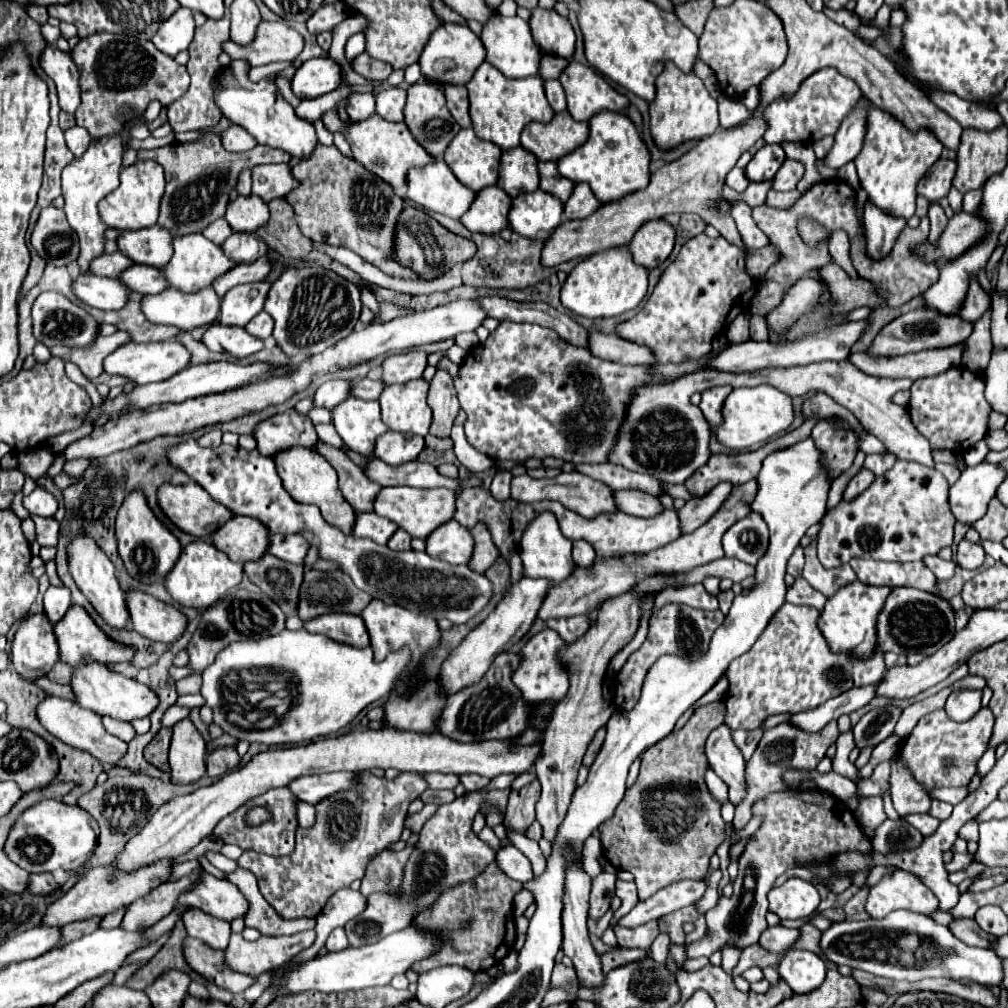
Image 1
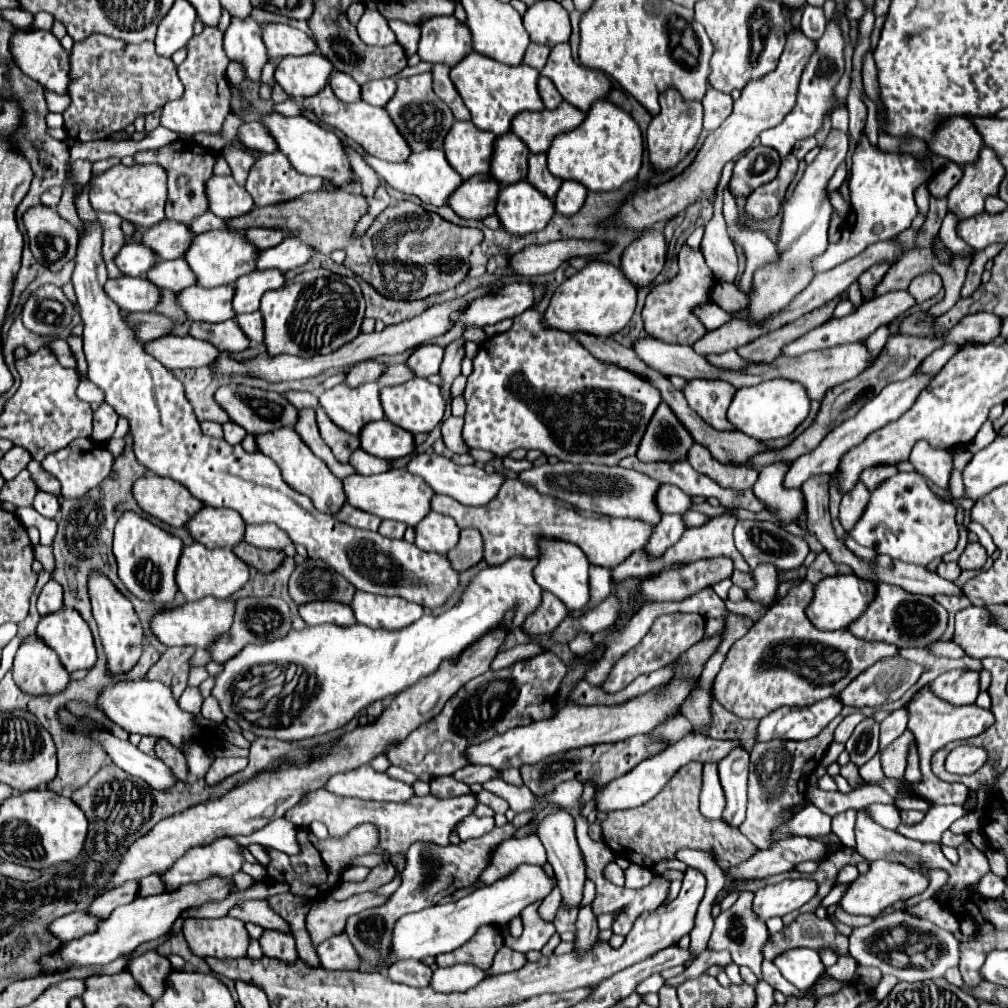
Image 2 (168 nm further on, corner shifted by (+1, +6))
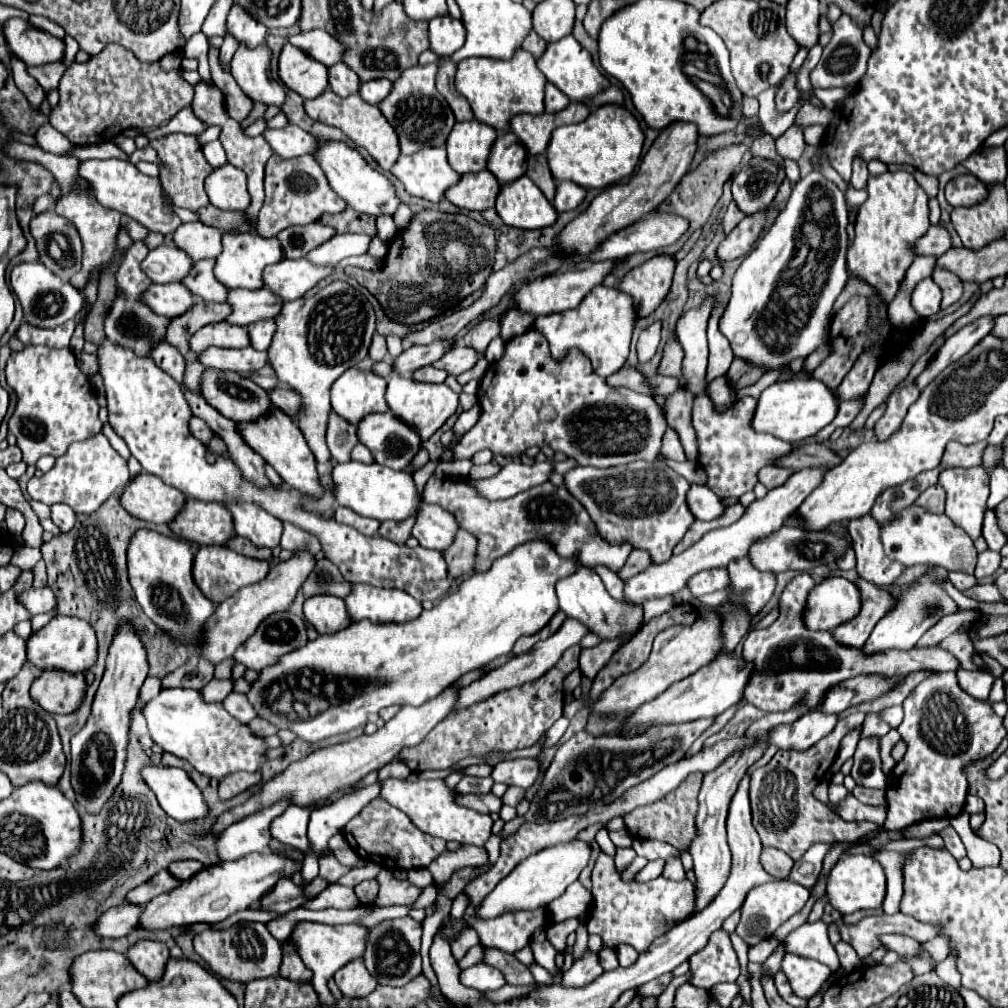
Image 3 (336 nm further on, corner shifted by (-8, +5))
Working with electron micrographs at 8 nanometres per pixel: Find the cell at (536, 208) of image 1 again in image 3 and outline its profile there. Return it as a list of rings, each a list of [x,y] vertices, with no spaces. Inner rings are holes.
[[[527,175],[501,187],[495,211],[505,225],[517,229],[543,229],[557,219],[553,205],[543,199],[543,193],[531,183],[531,179],[527,179]]]

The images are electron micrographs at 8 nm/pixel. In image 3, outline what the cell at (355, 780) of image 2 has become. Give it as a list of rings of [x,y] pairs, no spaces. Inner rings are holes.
[[[387,779],[383,781],[381,797],[385,797],[391,805],[399,807],[417,829],[425,831],[431,837],[441,837],[445,841],[457,841],[461,845],[477,845],[483,847],[491,835],[491,817],[477,813],[475,809],[463,807],[457,803],[457,791],[447,787],[443,779],[433,781],[403,781],[403,779]]]

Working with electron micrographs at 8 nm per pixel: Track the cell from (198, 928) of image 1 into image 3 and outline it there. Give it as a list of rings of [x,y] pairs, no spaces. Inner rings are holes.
[[[235,923],[223,931],[203,931],[195,935],[195,951],[223,979],[247,985],[279,973],[281,945],[263,923]]]

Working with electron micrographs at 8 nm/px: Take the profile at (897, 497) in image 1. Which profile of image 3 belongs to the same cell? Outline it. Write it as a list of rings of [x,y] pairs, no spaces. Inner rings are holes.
[[[911,505],[907,511],[901,513],[895,521],[881,527],[881,541],[887,551],[887,557],[893,561],[899,561],[901,565],[939,565],[947,571],[961,571],[967,575],[973,575],[975,563],[977,563],[977,551],[971,539],[967,539],[965,531],[959,531],[947,519],[947,515],[935,515],[917,509]]]

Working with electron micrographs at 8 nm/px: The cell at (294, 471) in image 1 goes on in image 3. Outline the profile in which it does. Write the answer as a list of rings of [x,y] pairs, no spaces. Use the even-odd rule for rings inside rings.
[[[273,409],[269,415],[259,417],[255,421],[237,423],[237,433],[255,453],[259,453],[281,475],[285,485],[297,489],[303,495],[323,493],[323,487],[319,487],[319,475],[315,473],[315,457],[311,455],[311,449],[307,447],[307,441],[301,429],[289,415],[285,415],[279,409]]]

